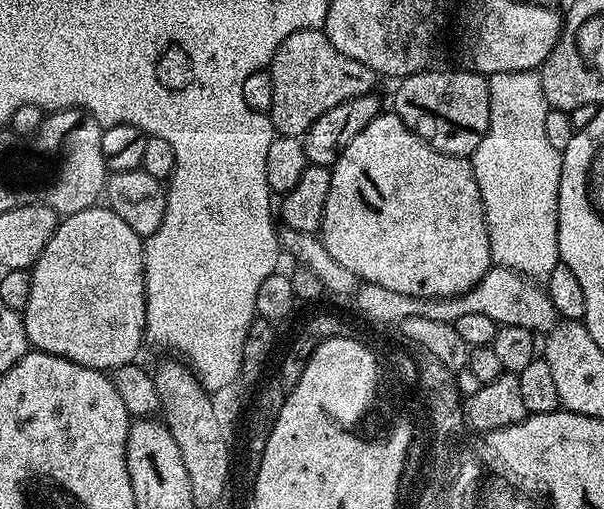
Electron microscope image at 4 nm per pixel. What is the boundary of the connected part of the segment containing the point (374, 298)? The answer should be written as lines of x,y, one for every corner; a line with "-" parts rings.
492,265
490,270
473,289
452,298
418,298
405,292
393,292
393,288
381,288
381,284
363,282
353,295
355,306
371,322
379,326
394,327
409,316
419,316
428,320
441,320
454,324
469,312
481,312
489,316
499,326
520,326
532,332
550,331
556,325
557,315
549,300
546,289
538,281
525,278
504,266

